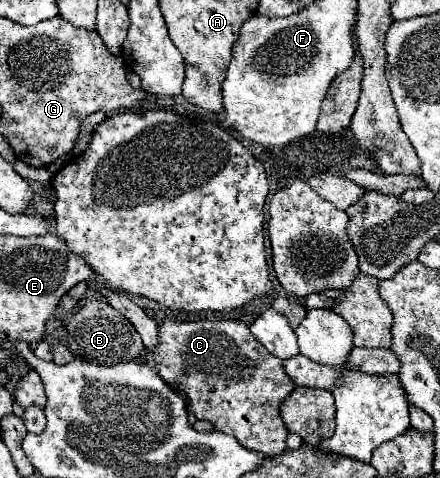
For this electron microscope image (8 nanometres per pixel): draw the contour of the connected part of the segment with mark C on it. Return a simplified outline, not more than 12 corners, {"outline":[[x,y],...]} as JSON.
{"outline":[[240,320],[164,322],[144,362],[192,412],[286,450],[282,360]]}

